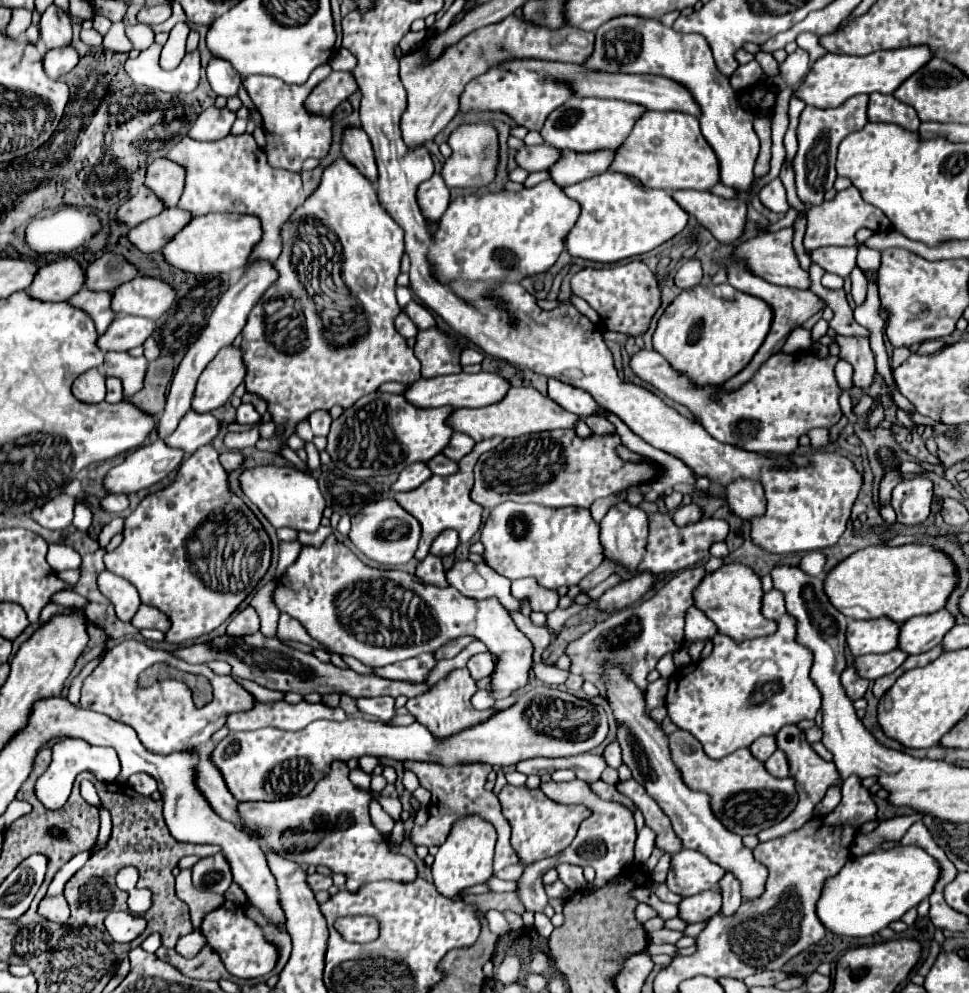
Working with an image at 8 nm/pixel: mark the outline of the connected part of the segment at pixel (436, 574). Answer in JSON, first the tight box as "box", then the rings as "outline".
{"box":[415,555,449,587],"outline":[[[427,555],[427,557],[419,563],[415,575],[417,575],[423,583],[431,583],[431,585],[437,585],[437,587],[447,587],[447,585],[449,585],[447,579],[445,579],[443,563],[441,563],[441,559],[435,557],[435,555]]]}

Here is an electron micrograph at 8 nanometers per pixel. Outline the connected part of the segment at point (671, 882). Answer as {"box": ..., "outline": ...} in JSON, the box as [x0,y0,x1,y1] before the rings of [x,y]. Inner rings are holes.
{"box":[667,849,725,897],"outline":[[[683,849],[671,857],[667,887],[681,897],[691,897],[715,889],[723,875],[725,871],[717,863],[711,863],[703,853]]]}

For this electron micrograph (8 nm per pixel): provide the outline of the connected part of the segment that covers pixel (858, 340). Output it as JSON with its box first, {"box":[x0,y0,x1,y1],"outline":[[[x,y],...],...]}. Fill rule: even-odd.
{"box":[837,335,875,393],"outline":[[[839,335],[837,341],[841,347],[839,359],[849,361],[855,369],[855,373],[853,373],[855,387],[859,387],[867,393],[867,389],[875,381],[875,359],[873,359],[873,353],[869,349],[869,339],[865,339],[865,337],[841,337]]]}

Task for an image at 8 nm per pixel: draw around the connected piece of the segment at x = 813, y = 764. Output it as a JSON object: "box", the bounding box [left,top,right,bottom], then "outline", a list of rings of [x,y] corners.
{"box":[757,725,839,841],"outline":[[[787,725],[787,727],[783,727],[783,729],[775,735],[775,739],[777,739],[777,749],[781,749],[781,751],[787,755],[787,763],[789,763],[789,767],[791,767],[789,775],[791,775],[791,779],[795,779],[795,787],[797,787],[797,791],[799,791],[799,803],[797,803],[795,811],[791,813],[791,817],[783,819],[783,823],[777,823],[777,825],[773,825],[773,827],[763,829],[763,831],[759,833],[759,837],[757,837],[759,841],[769,841],[769,839],[773,839],[773,837],[781,837],[781,835],[785,835],[787,831],[793,831],[793,829],[797,829],[799,825],[803,825],[807,819],[813,817],[813,807],[815,807],[817,801],[821,801],[821,797],[825,795],[827,787],[833,785],[833,783],[839,783],[839,775],[837,775],[835,765],[833,765],[831,761],[821,759],[821,757],[811,749],[811,745],[807,743],[807,739],[805,739],[805,735],[803,735],[801,729],[797,729],[795,725]]]}

